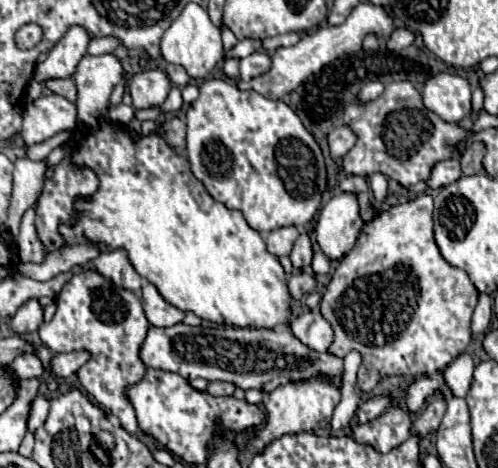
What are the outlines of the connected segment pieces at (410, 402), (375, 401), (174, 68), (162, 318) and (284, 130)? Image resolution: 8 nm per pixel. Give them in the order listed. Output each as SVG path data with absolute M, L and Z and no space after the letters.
M420 377L418 381L410 383L408 393L406 393L406 407L410 413L420 413L420 409L424 407L426 399L438 389L438 381L430 379L430 377Z
M376 395L376 397L370 397L368 401L360 403L358 411L356 411L356 417L360 423L368 423L372 419L376 419L378 415L382 415L382 411L390 405L390 395Z
M168 65L168 67L166 67L166 75L168 75L168 79L170 79L176 87L184 87L184 85L188 85L188 81L190 81L188 73L186 73L180 65Z
M142 281L142 301L144 301L146 319L154 327L170 327L184 319L184 311L166 303L158 293L158 289L148 281Z
M208 79L200 85L200 97L188 107L186 125L186 155L194 177L202 181L216 201L224 203L228 209L242 211L252 229L268 233L278 227L302 227L312 221L320 207L322 191L326 189L324 157L314 137L284 101L266 99L256 91L240 91L234 83L224 79Z

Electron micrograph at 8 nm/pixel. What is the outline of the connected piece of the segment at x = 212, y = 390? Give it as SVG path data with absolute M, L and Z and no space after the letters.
M212 381L206 391L208 391L210 395L220 397L220 395L232 395L234 389L236 389L236 385L232 385L232 383L226 383L226 381Z

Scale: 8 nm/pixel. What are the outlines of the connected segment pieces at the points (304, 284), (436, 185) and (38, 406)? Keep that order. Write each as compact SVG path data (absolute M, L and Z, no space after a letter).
M306 273L290 275L286 281L288 281L288 293L290 293L290 297L294 301L300 299L300 297L304 297L304 295L308 295L308 293L312 293L314 287L316 287L314 275L306 275Z
M446 159L446 161L440 161L440 163L434 165L432 175L428 179L428 185L432 189L442 189L442 187L458 181L460 177L462 177L460 161L458 159Z
M34 397L32 399L32 409L30 409L30 415L28 415L28 431L34 433L46 421L48 409L50 409L48 399L44 399L44 397Z

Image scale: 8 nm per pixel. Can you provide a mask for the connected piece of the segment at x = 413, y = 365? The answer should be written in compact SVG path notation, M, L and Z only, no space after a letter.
M418 195L416 199L412 201L406 201L402 205L394 205L390 207L388 211L380 211L378 215L372 217L372 221L366 221L360 235L358 235L358 241L356 245L352 247L352 251L348 255L342 257L342 261L338 263L328 287L326 287L326 293L322 295L322 301L320 301L320 311L322 311L322 317L332 325L332 331L334 331L334 341L332 345L328 347L328 353L336 355L336 357L344 357L348 355L350 351L358 351L362 355L362 363L360 363L360 369L358 369L358 379L356 379L356 389L360 389L360 393L370 393L384 377L390 377L390 375L430 375L434 377L438 371L442 371L450 361L454 361L458 355L462 355L470 343L470 319L472 319L472 311L478 303L478 291L476 287L472 285L472 281L468 279L466 271L458 269L458 267L452 267L442 255L440 255L440 249L434 241L434 229L432 229L432 197L430 195Z

